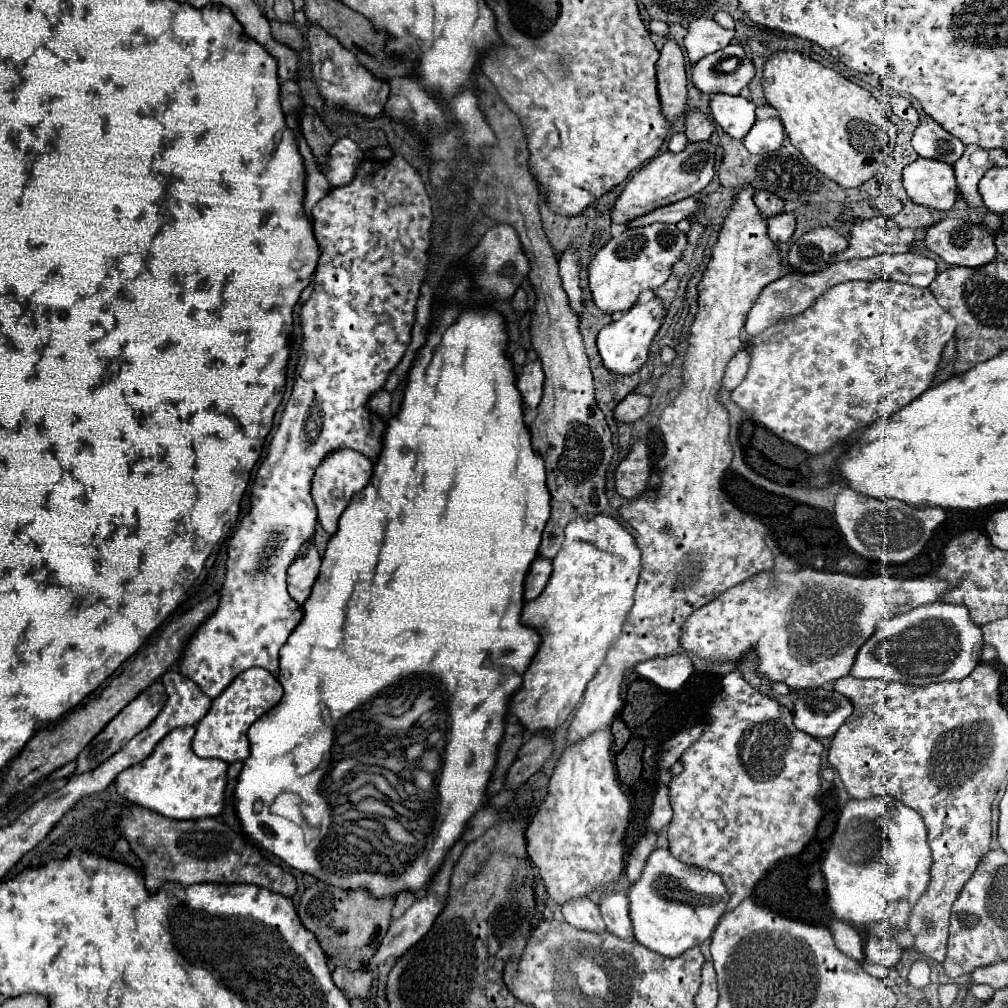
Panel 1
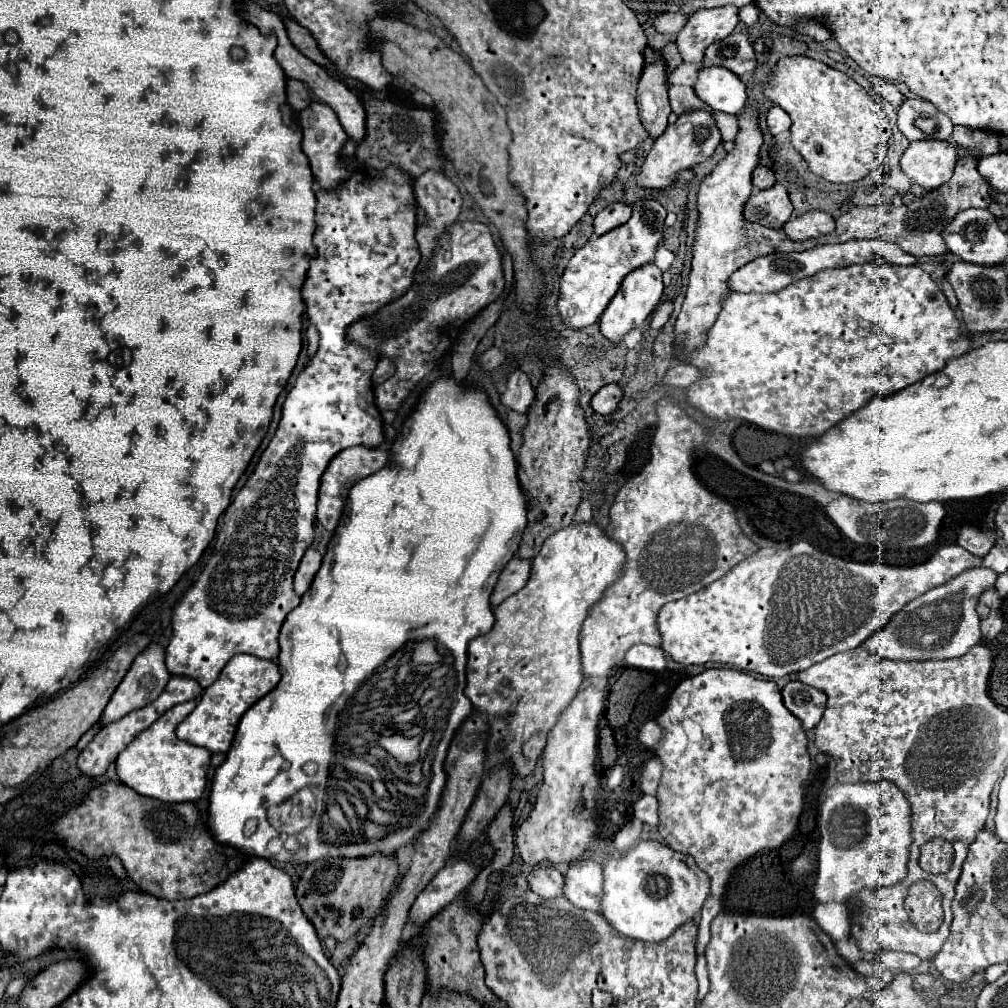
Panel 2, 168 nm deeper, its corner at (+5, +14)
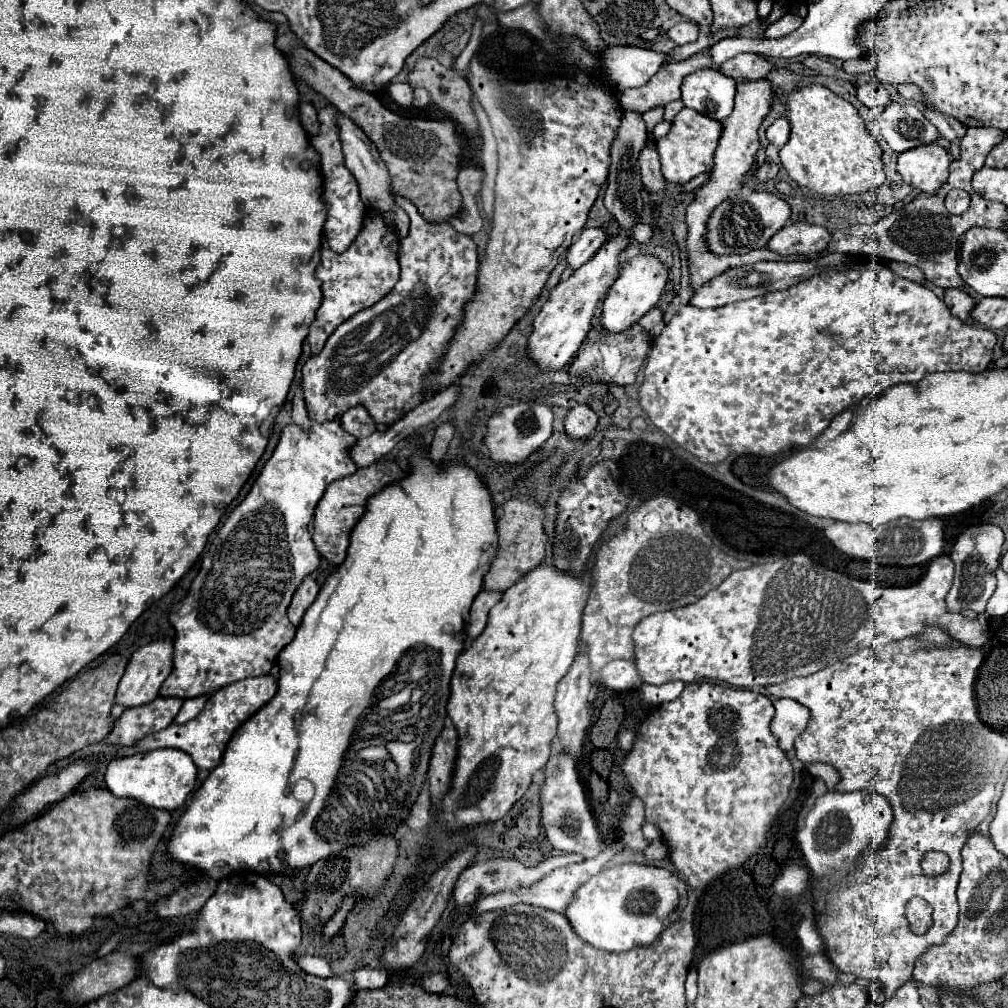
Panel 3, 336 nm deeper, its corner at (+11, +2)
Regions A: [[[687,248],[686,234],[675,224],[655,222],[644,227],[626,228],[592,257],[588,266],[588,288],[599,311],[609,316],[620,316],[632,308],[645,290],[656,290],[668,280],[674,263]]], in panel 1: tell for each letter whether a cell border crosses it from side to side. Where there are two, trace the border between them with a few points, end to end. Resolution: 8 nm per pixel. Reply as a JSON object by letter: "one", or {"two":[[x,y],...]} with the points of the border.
{"A":"one"}

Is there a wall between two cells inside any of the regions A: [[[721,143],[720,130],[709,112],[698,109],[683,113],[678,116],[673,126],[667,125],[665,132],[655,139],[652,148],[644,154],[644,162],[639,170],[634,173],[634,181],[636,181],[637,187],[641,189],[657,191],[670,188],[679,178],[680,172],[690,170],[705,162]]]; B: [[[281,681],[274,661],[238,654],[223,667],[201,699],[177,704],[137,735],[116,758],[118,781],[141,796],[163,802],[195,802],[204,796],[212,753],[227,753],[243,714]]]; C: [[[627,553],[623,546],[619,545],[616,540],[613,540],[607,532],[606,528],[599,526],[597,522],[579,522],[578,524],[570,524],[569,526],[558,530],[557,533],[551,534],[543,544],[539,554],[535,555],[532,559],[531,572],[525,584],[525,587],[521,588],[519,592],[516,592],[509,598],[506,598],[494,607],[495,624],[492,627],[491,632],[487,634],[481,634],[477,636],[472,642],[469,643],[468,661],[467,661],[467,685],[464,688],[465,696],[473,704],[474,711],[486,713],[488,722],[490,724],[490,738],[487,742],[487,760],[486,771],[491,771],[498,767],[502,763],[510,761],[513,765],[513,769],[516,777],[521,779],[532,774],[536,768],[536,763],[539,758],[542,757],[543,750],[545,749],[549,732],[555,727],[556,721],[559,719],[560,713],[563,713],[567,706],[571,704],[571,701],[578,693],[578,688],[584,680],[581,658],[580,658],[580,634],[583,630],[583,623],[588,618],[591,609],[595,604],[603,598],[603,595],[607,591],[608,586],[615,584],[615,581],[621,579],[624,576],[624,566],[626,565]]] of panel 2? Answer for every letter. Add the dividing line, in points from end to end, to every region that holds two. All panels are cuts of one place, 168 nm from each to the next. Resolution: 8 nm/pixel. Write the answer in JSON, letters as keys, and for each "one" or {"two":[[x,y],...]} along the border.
{"A":"one","B":{"two":[[196,701],[191,711],[176,726],[175,734],[184,741],[206,747],[212,752]]},"C":"one"}

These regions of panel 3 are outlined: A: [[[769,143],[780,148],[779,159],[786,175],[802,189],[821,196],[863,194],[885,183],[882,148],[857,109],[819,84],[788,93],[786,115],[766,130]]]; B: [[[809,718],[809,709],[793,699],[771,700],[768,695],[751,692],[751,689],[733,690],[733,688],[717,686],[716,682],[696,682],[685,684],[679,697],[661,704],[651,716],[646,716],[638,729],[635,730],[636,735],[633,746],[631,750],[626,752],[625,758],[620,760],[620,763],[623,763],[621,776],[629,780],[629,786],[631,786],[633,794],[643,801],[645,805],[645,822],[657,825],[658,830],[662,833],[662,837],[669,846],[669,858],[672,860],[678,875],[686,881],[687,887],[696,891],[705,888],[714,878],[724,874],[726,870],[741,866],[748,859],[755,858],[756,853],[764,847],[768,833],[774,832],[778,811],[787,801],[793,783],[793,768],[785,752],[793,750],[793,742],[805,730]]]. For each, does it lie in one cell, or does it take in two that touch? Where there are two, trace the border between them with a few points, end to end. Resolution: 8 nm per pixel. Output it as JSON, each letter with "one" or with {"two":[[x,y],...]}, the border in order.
{"A":{"two":[[785,116],[790,123],[790,134],[780,149]]},"B":{"two":[[772,700],[774,714],[770,720],[769,729],[776,739],[776,744],[785,751]]}}

